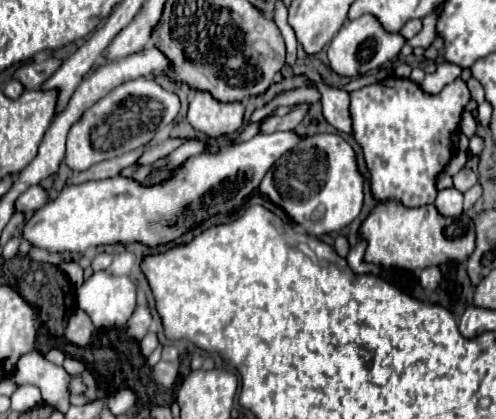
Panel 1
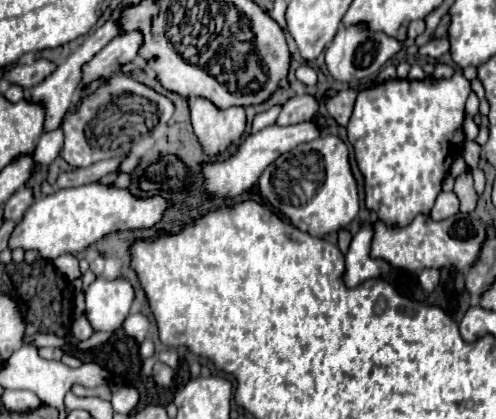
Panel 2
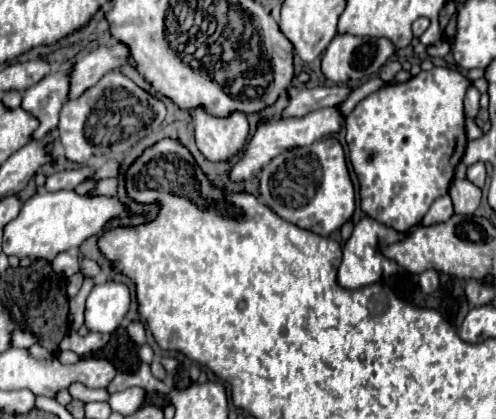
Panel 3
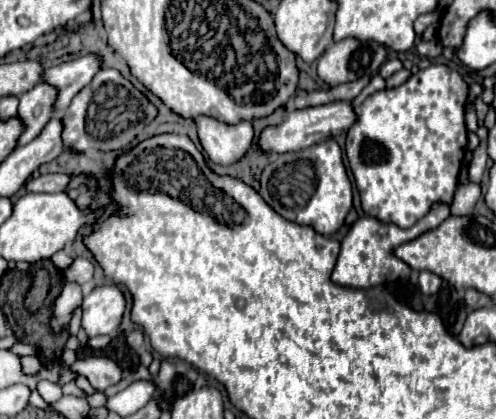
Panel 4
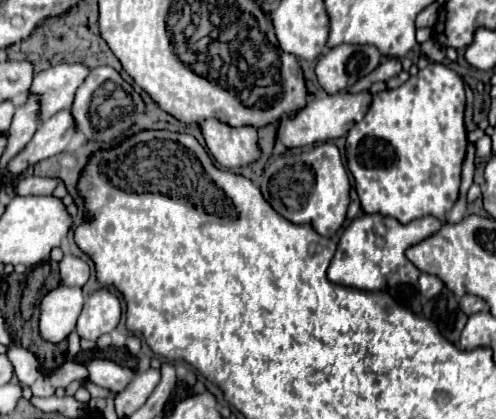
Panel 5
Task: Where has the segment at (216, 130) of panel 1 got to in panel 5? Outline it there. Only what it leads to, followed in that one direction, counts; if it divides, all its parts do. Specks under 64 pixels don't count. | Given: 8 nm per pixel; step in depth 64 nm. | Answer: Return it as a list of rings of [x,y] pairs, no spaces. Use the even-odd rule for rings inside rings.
[[[214,118],[200,124],[202,136],[210,156],[224,168],[240,168],[258,158],[256,128],[252,126],[228,126]]]

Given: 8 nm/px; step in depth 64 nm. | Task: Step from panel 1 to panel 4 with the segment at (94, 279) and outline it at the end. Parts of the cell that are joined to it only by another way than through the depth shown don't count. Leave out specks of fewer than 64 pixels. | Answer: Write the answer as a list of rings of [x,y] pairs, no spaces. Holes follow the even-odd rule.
[[[116,284],[94,288],[82,302],[82,328],[88,336],[110,334],[120,326],[126,310],[124,292]]]

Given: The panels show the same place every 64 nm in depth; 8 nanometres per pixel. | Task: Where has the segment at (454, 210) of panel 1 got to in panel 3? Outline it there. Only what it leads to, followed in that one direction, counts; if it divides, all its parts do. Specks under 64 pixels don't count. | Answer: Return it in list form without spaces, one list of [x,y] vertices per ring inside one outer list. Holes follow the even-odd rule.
[[[450,194],[440,196],[432,208],[428,210],[428,214],[422,218],[422,224],[438,224],[438,222],[446,222],[450,216],[454,214],[454,202],[450,198]]]

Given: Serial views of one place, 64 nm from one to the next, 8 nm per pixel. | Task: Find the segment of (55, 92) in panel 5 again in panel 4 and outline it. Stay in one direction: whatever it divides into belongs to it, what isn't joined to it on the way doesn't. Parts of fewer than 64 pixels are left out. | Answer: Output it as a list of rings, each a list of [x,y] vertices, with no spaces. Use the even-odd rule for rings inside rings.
[[[86,54],[82,58],[76,58],[72,62],[48,68],[44,72],[44,82],[50,82],[58,88],[56,98],[56,110],[68,108],[72,98],[92,82],[92,76],[102,68],[102,56],[98,54]]]

